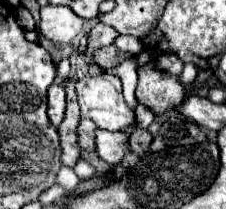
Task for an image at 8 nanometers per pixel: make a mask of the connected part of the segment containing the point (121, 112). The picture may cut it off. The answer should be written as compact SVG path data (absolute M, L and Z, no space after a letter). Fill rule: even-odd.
M111 71L97 77L83 77L75 83L81 115L91 119L99 129L121 131L135 121L135 115L123 101L121 81Z

